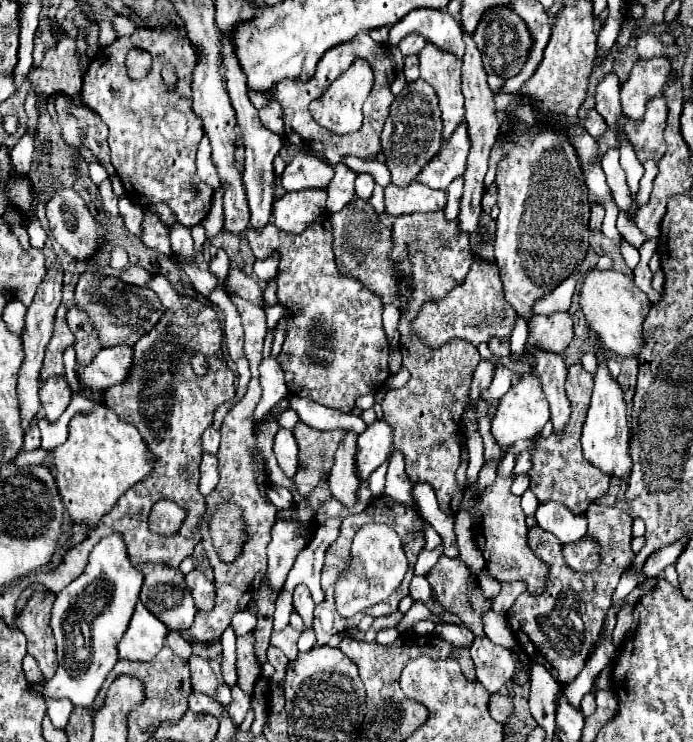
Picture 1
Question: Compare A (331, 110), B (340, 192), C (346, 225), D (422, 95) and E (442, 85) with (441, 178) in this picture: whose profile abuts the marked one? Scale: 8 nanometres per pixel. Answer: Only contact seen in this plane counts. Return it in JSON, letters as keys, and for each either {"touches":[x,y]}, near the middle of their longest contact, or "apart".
{"A":"apart","B":"apart","C":"apart","D":{"touches":[430,161]},"E":{"touches":[453,131]}}

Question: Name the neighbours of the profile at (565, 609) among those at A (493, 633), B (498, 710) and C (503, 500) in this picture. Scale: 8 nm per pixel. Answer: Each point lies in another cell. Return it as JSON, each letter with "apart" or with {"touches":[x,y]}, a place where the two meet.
{"A":{"touches":[510,629]},"B":"apart","C":{"touches":[543,561]}}

